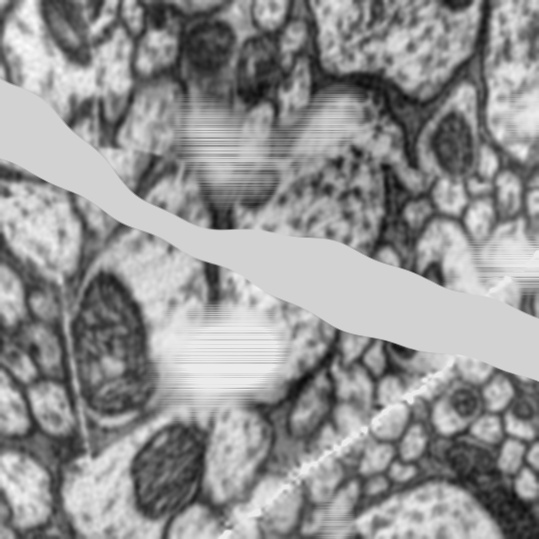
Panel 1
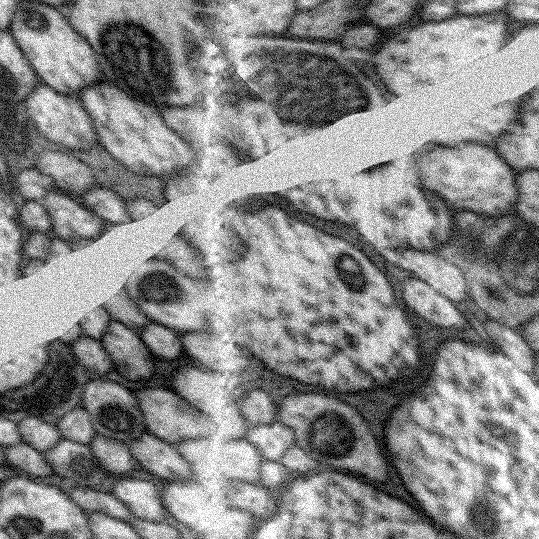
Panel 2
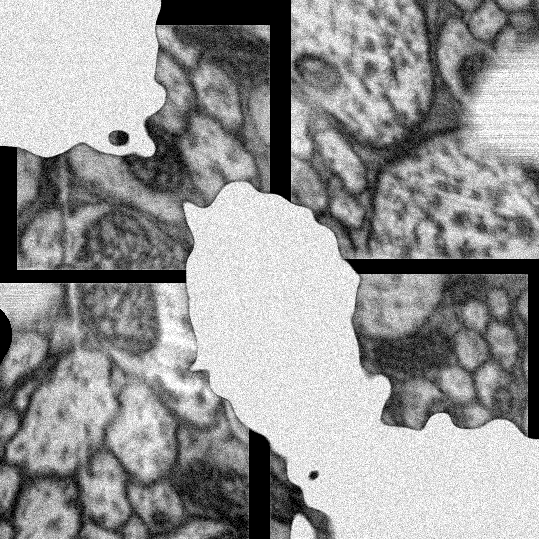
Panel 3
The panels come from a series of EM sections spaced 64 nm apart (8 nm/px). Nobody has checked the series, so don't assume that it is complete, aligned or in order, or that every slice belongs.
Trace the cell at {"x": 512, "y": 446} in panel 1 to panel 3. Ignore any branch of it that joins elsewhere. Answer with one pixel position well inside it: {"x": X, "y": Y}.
{"x": 472, "y": 350}

